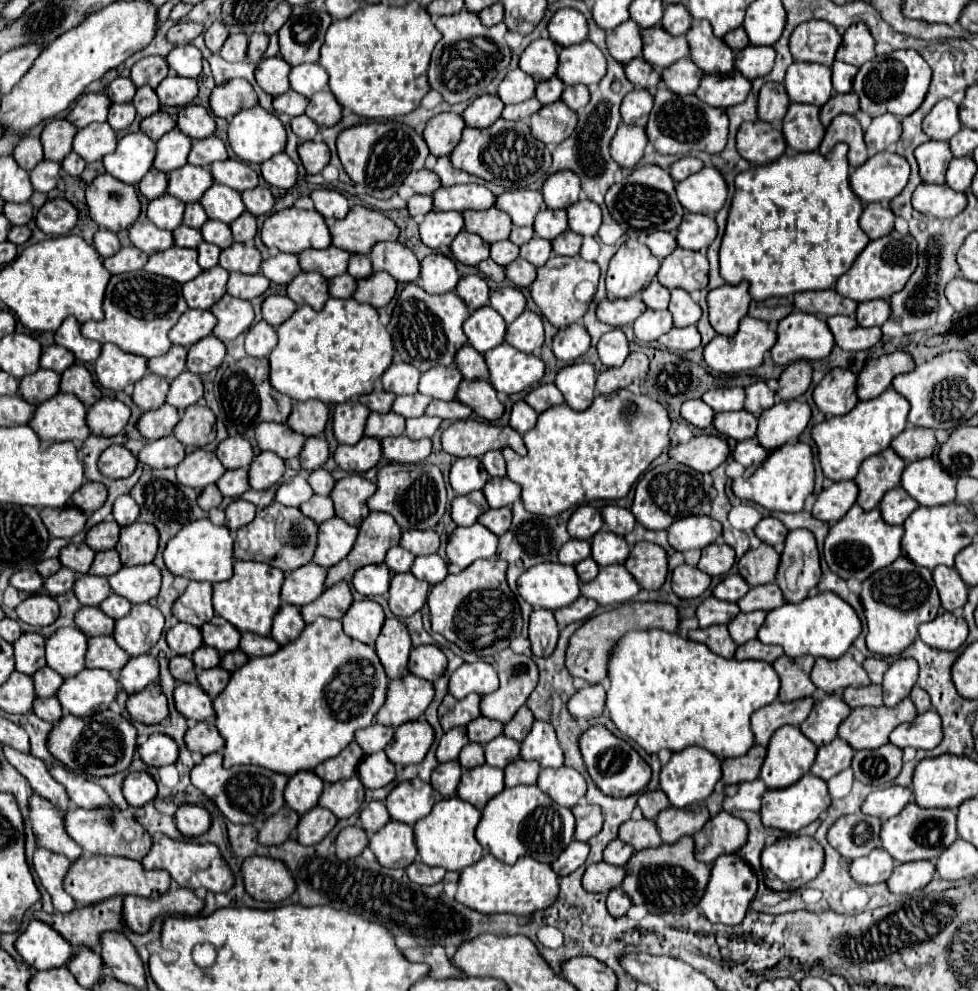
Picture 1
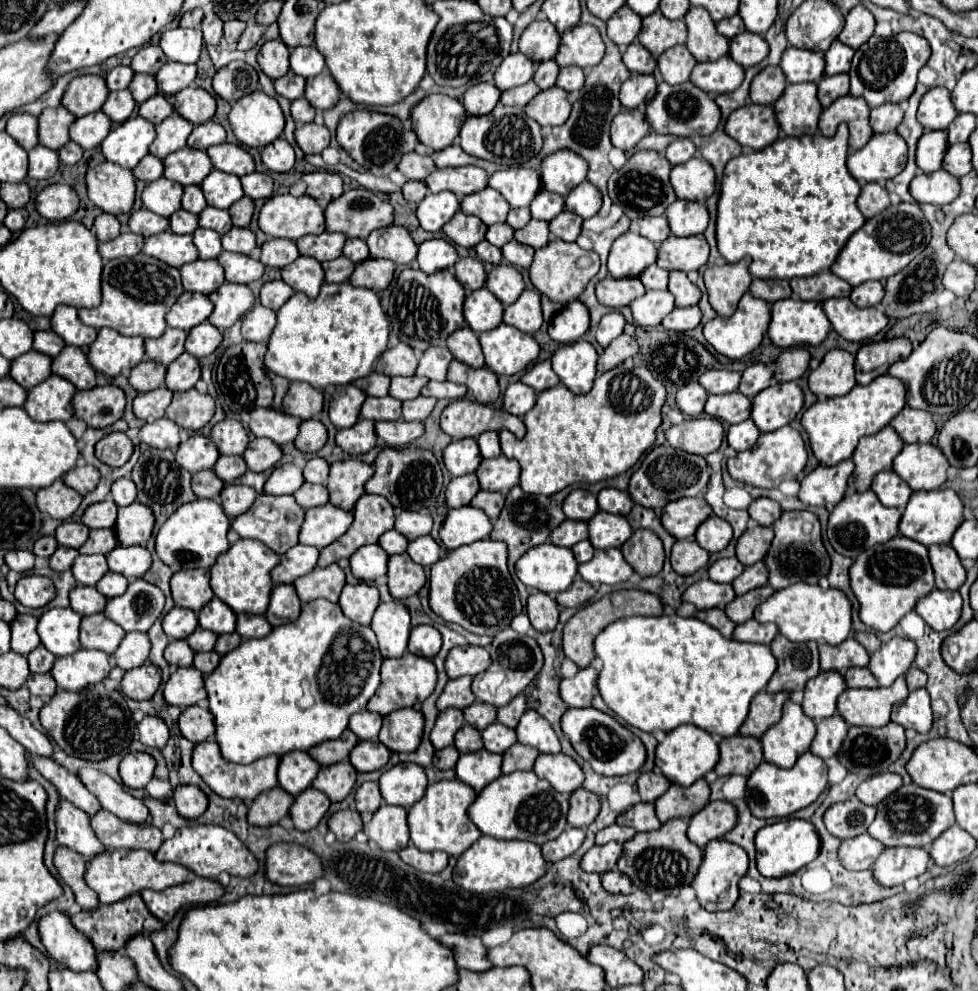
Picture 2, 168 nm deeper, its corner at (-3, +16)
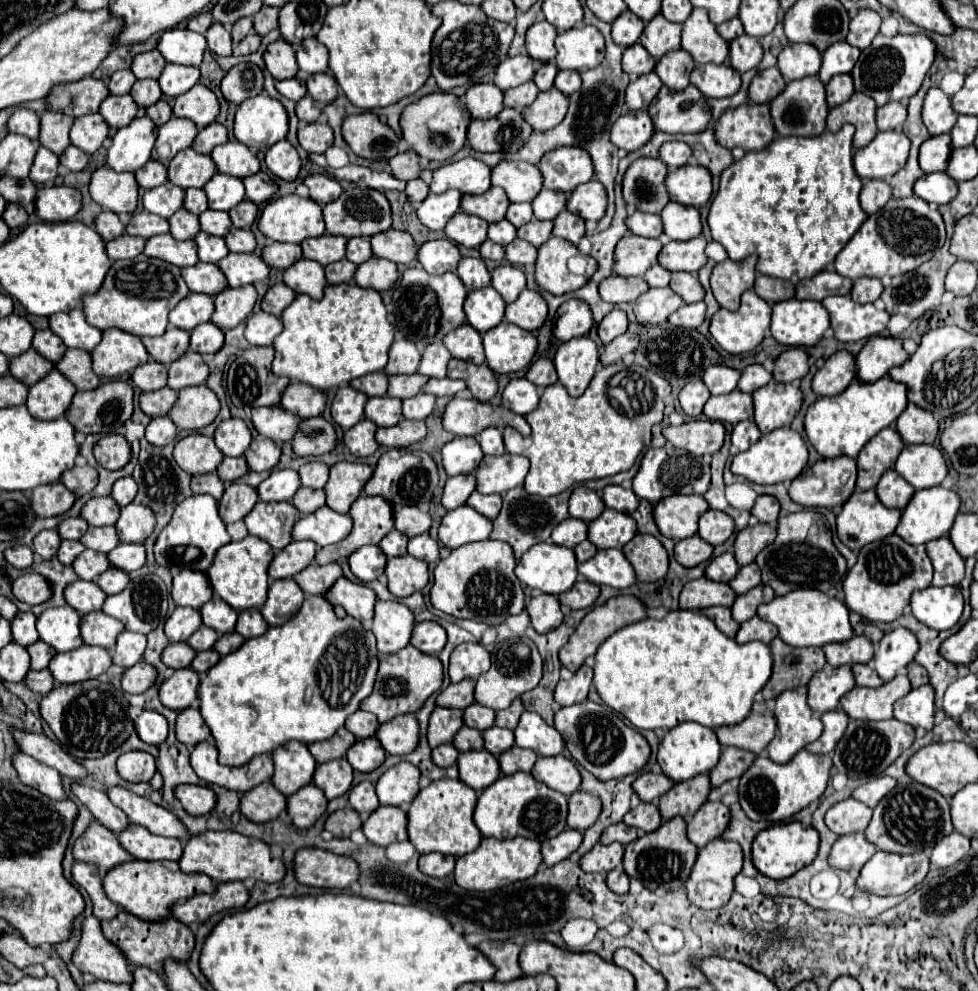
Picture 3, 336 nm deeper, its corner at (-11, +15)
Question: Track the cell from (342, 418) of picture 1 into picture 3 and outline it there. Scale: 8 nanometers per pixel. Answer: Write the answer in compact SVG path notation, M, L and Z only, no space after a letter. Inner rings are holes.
M349 385L339 387L339 391L331 403L333 421L343 429L351 429L355 423L359 423L363 419L365 403L367 403L367 397L363 393L355 391Z

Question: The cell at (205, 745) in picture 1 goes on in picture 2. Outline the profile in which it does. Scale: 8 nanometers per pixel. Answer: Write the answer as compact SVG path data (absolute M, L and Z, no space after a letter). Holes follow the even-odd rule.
M189 706L179 716L179 730L187 740L199 744L215 736L215 720L211 720L211 712L207 708Z

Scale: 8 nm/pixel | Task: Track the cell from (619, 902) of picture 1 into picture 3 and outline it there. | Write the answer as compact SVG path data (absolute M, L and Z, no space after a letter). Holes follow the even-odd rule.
M613 869L613 871L607 873L607 885L609 885L611 891L623 895L623 893L629 891L629 877L623 869Z

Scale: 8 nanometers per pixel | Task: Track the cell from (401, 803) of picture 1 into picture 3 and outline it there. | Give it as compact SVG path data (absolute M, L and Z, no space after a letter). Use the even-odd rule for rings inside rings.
M401 761L379 777L375 789L381 805L395 805L407 811L413 797L419 793L419 769Z

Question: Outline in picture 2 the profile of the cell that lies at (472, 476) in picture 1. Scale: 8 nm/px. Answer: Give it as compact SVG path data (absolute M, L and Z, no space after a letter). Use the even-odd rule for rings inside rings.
M463 438L463 440L451 442L445 448L443 460L445 460L445 466L451 472L451 476L465 476L479 468L483 456L479 452L475 438Z

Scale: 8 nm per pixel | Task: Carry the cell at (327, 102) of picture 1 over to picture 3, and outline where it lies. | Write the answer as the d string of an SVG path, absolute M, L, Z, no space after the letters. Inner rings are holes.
M313 73L305 79L307 93L323 107L337 97L337 81L329 73Z

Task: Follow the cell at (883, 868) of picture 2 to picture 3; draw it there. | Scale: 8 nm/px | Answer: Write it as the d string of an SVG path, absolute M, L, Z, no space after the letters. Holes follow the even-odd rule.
M877 851L867 865L863 865L855 883L859 889L879 897L905 895L925 879L927 871L929 857L925 853L899 855Z

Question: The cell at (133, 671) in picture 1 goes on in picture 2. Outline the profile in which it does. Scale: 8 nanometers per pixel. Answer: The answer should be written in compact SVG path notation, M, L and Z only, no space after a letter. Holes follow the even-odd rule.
M131 632L123 638L123 644L115 650L113 658L119 668L133 670L133 668L139 668L147 660L149 652L151 652L149 636L141 632Z

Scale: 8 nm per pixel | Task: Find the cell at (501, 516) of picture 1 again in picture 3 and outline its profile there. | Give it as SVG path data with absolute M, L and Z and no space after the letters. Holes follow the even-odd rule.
M475 491L467 499L467 505L493 521L499 515L499 509L501 509L501 495L483 495L483 493Z

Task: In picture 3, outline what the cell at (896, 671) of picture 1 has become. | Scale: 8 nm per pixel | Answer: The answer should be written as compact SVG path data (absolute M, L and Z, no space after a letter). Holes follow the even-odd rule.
M897 627L895 631L885 633L879 641L879 649L873 657L873 667L883 681L891 681L913 661L917 651L917 637L909 629Z

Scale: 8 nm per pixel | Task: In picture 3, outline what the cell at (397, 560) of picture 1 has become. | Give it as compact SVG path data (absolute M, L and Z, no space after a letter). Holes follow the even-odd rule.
M393 529L393 531L389 531L389 533L381 539L379 547L381 547L383 553L391 559L391 557L397 557L397 555L405 555L405 553L407 553L407 541L409 541L407 535L403 535L403 533L399 533L397 529Z

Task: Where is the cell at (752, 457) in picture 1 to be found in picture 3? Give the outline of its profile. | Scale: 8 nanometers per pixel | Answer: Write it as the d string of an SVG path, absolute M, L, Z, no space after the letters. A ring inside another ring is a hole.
M745 419L745 421L739 421L733 431L731 431L731 445L737 449L737 451L747 451L749 445L753 445L755 441L759 441L761 433L755 425L755 421L751 419Z

